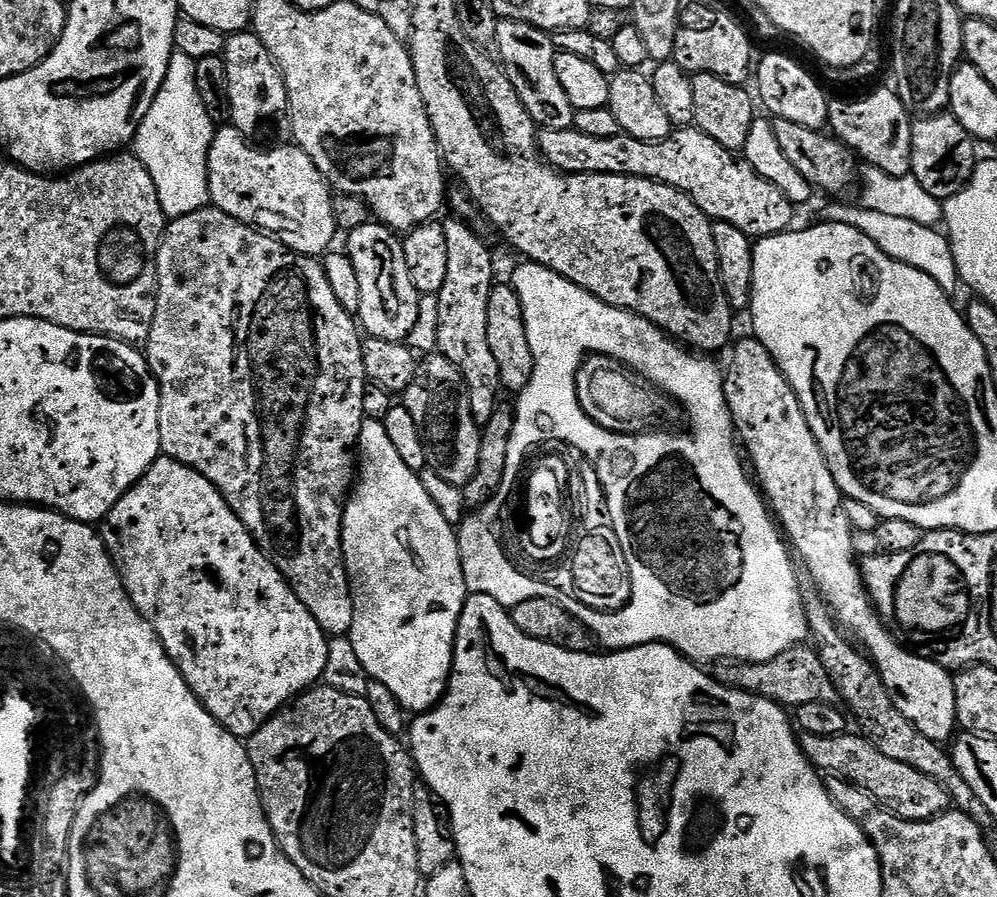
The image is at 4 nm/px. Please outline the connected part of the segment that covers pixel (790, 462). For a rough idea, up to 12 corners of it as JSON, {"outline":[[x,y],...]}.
{"outline":[[755,338],[724,397],[787,543],[897,710],[958,732],[953,673],[869,600],[840,487]]}

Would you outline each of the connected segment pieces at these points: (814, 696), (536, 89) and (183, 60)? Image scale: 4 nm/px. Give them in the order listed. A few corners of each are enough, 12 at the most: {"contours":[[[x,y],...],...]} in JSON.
{"contours":[[[812,646],[757,664],[721,660],[719,684],[795,710],[836,687]],[[498,19],[496,52],[526,114],[571,128],[552,36]],[[173,51],[134,141],[169,221],[209,207],[212,119]]]}

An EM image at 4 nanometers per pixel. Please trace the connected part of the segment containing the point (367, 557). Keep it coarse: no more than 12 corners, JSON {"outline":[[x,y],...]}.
{"outline":[[386,434],[344,506],[350,639],[440,703],[470,595],[458,532]]}

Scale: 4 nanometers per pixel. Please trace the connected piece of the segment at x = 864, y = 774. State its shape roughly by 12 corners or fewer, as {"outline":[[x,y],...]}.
{"outline":[[863,735],[799,737],[821,773],[903,820],[949,811],[948,791]]}

